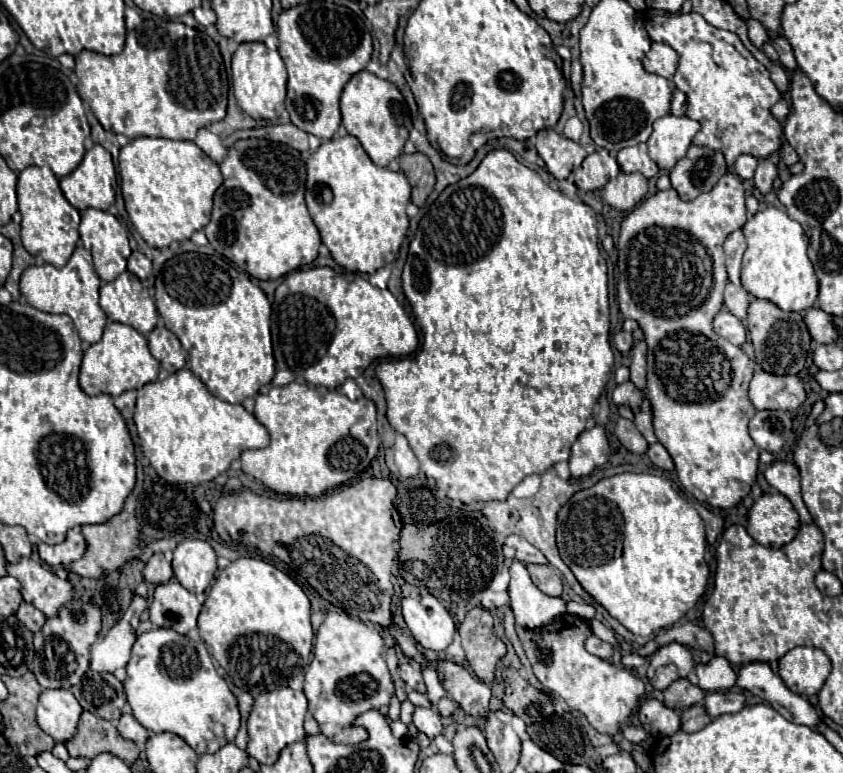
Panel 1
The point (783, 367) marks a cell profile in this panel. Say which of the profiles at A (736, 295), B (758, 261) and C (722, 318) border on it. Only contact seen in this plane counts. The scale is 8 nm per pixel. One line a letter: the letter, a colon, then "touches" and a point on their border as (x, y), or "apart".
A: touches (747, 310)
B: touches (777, 305)
C: touches (747, 332)

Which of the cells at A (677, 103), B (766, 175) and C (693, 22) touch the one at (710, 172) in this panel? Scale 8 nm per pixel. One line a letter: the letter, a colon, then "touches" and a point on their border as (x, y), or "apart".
A: apart
B: apart
C: touches (714, 149)

